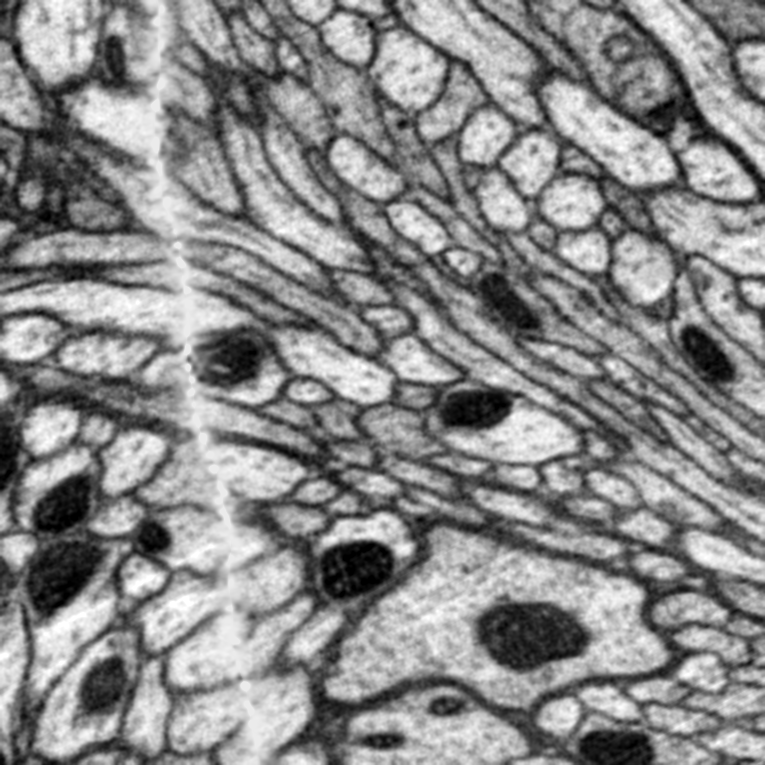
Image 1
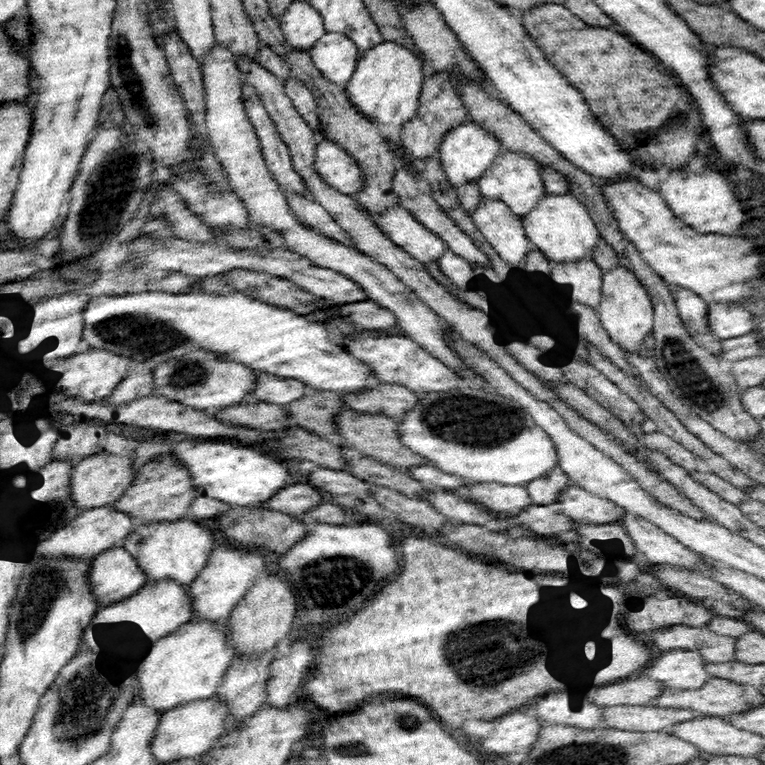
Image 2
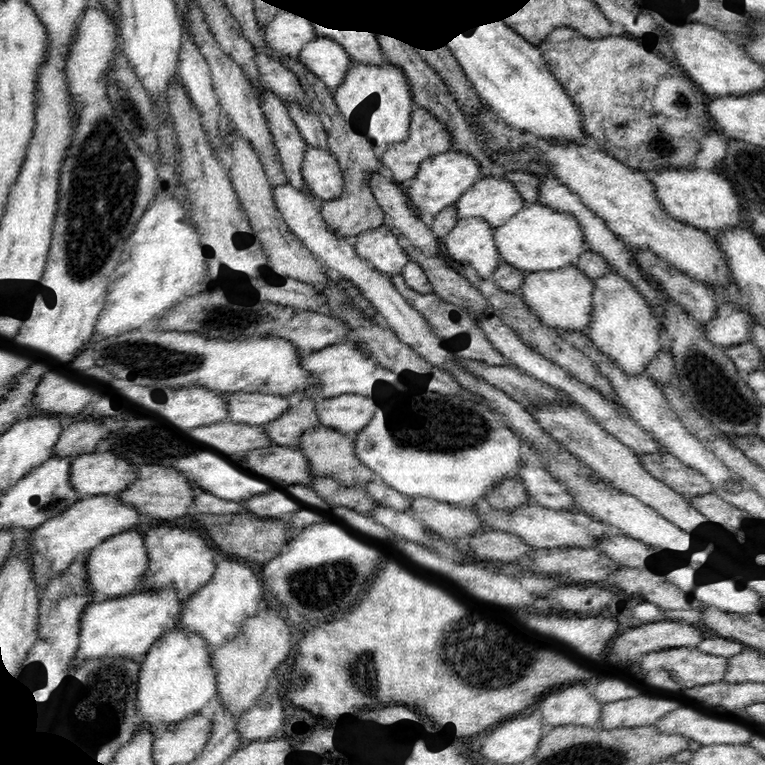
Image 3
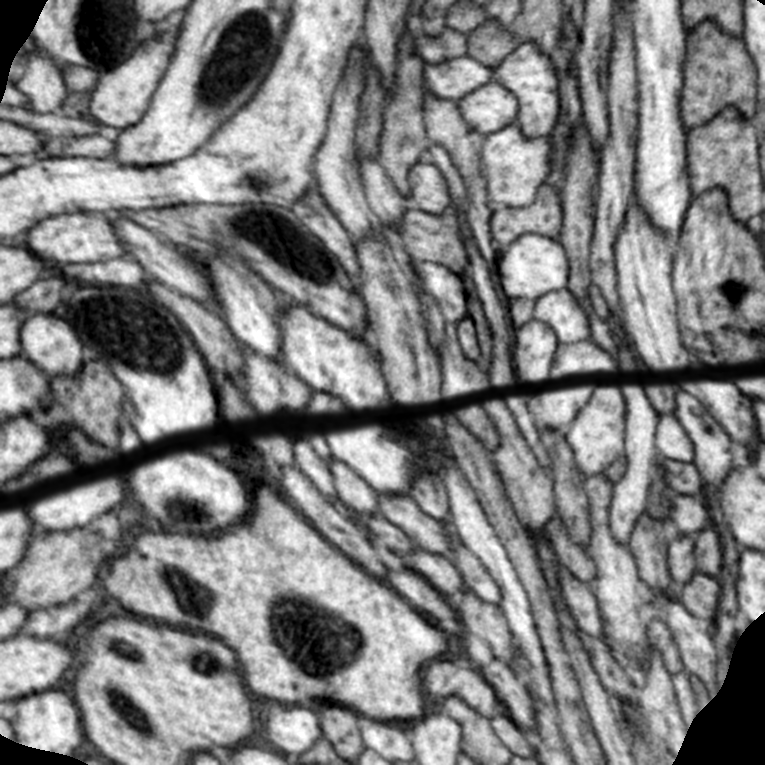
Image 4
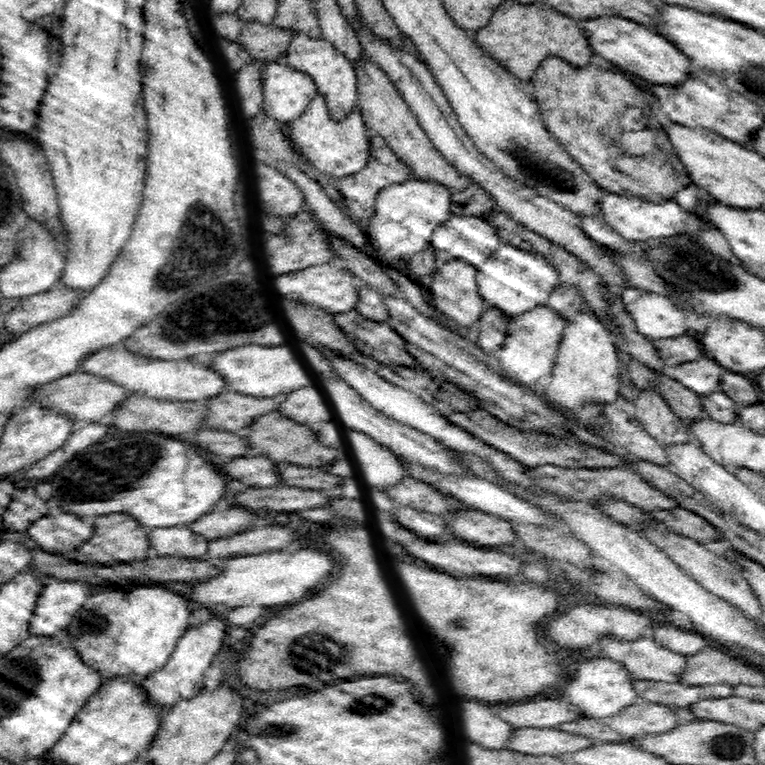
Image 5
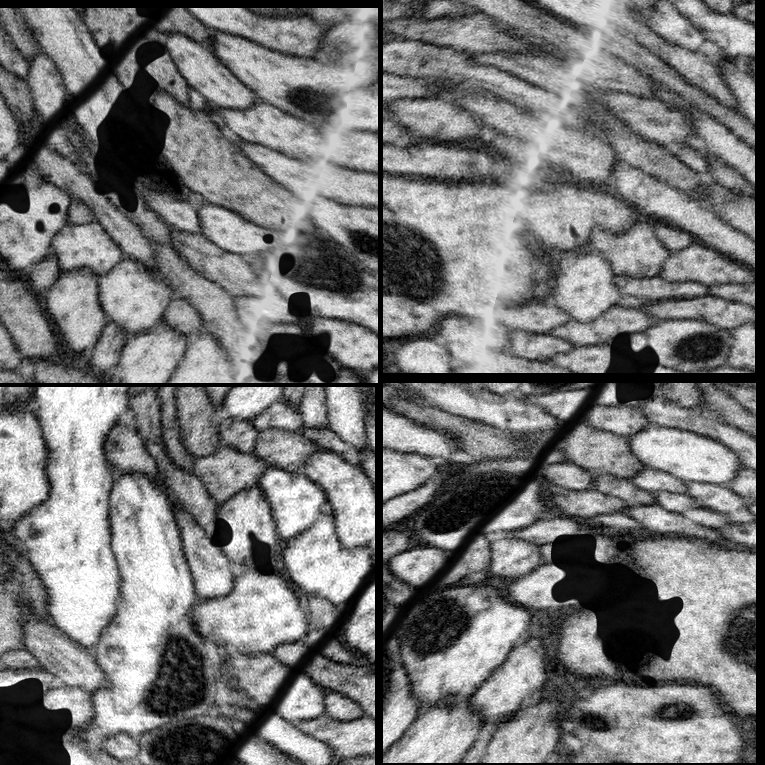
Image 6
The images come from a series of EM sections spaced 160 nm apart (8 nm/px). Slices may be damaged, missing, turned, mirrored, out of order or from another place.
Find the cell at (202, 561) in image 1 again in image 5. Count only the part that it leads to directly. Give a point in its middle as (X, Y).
(120, 633)

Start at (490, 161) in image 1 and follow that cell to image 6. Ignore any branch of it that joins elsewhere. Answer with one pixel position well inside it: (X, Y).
(25, 222)

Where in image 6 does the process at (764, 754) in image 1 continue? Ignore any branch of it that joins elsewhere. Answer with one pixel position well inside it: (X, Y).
(596, 363)

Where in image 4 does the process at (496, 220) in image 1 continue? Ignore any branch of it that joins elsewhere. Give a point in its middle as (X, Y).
(536, 347)

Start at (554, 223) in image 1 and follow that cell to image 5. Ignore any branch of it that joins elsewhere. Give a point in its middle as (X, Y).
(513, 279)

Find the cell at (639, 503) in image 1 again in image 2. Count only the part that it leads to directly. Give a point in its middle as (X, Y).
(575, 501)

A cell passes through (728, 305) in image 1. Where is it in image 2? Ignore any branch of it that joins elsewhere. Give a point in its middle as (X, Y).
(693, 310)

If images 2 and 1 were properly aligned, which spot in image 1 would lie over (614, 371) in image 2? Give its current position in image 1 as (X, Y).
(618, 351)

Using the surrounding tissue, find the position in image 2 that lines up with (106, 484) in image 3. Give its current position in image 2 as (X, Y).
(83, 513)

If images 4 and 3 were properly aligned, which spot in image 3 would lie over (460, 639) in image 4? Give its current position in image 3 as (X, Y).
(603, 609)

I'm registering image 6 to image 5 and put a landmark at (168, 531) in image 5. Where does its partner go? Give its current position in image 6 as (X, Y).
(524, 532)

